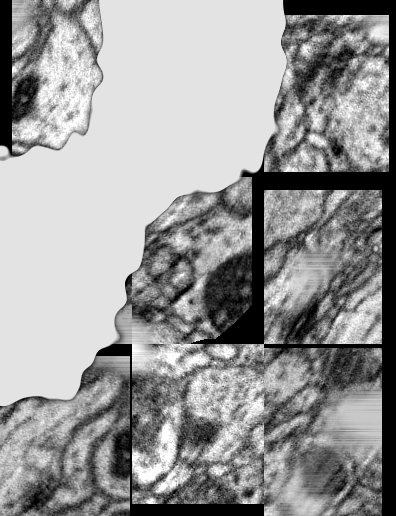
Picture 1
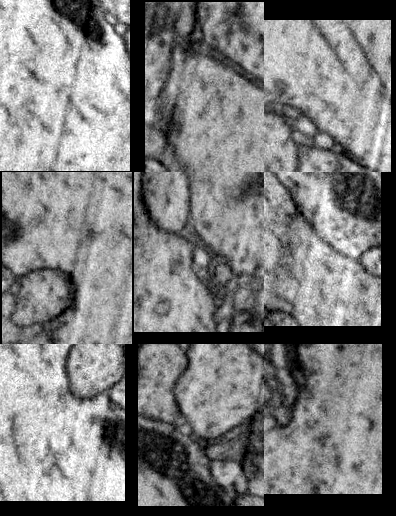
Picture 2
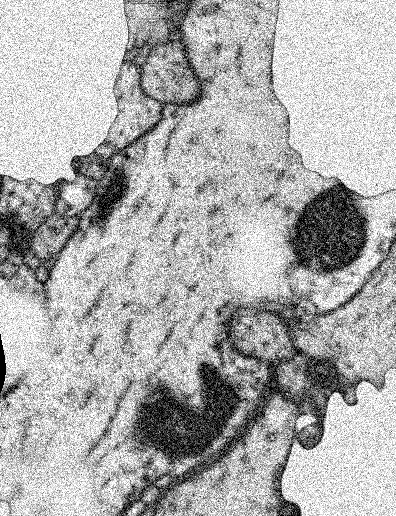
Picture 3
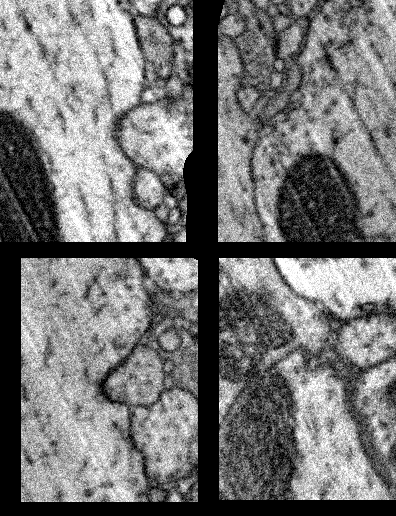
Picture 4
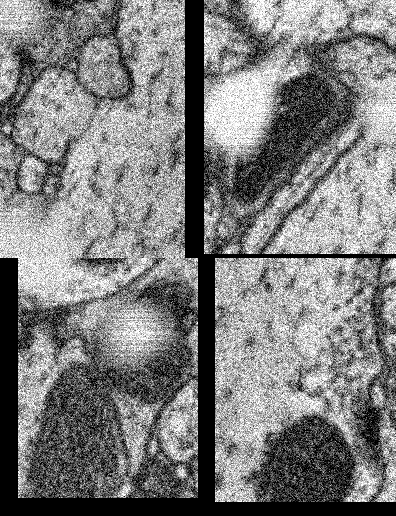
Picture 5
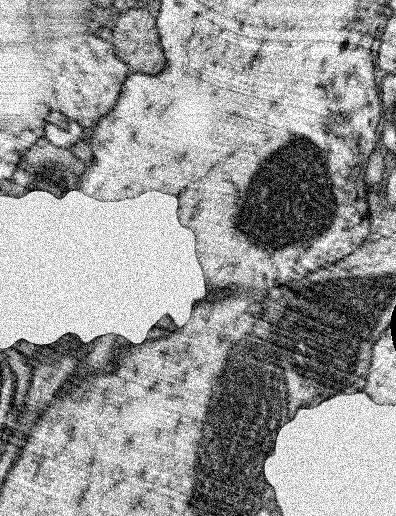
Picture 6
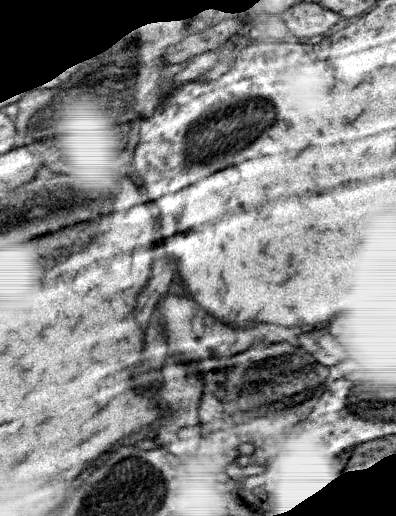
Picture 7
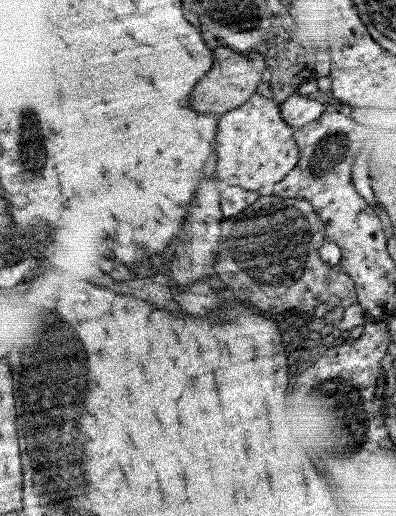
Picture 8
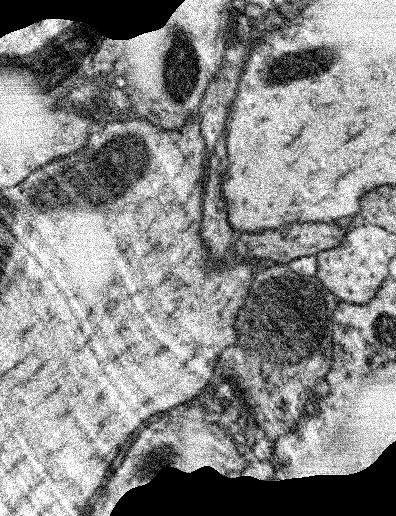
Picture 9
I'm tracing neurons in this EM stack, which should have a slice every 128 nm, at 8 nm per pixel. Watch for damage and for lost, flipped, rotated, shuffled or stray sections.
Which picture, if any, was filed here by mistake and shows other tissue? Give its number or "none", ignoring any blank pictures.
1

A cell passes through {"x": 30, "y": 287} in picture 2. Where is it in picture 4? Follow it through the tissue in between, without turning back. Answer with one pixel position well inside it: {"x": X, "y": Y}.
{"x": 370, "y": 341}

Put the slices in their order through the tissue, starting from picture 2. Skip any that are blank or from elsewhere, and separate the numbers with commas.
2, 3, 4, 5, 6, 7, 8, 9

